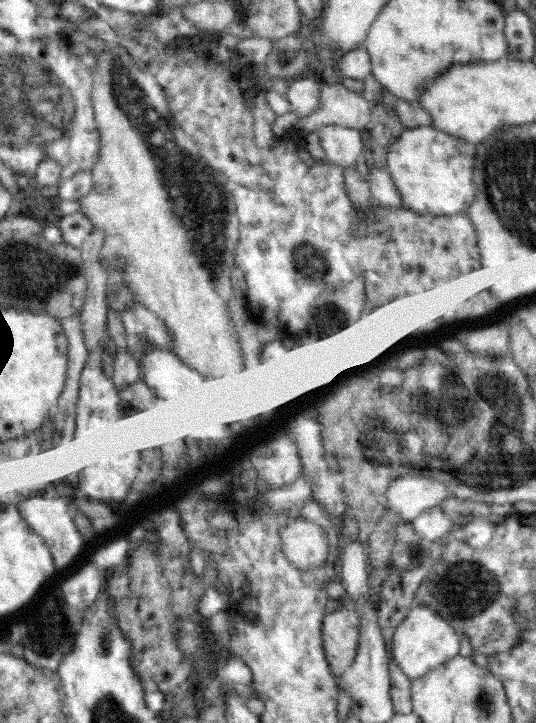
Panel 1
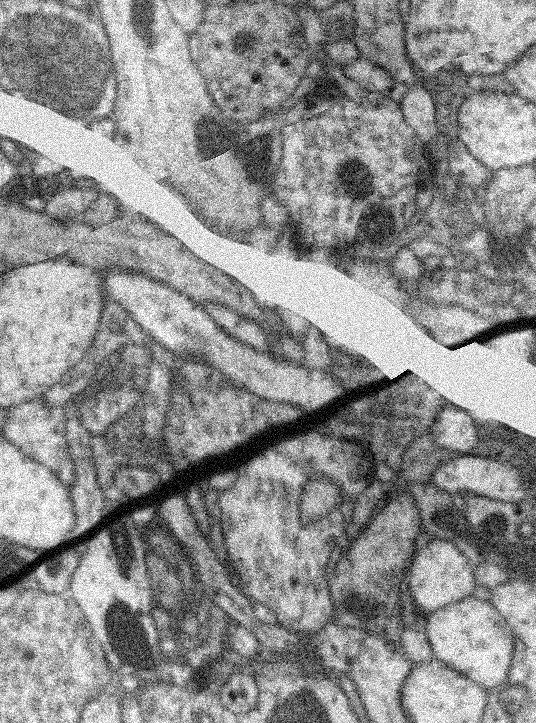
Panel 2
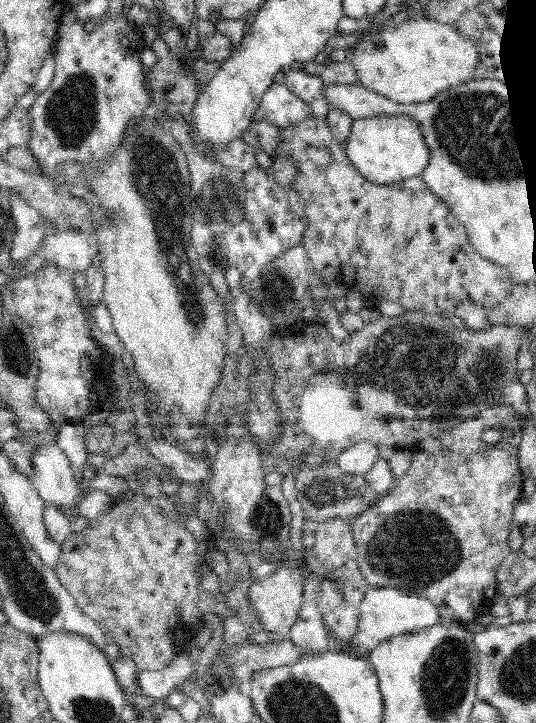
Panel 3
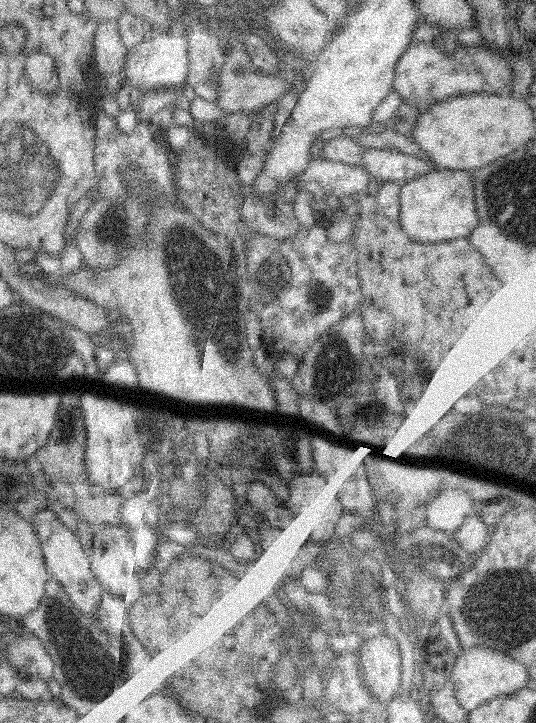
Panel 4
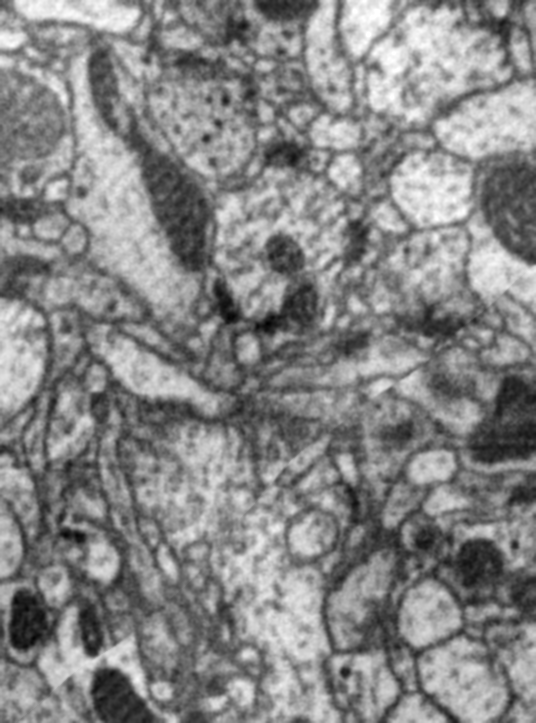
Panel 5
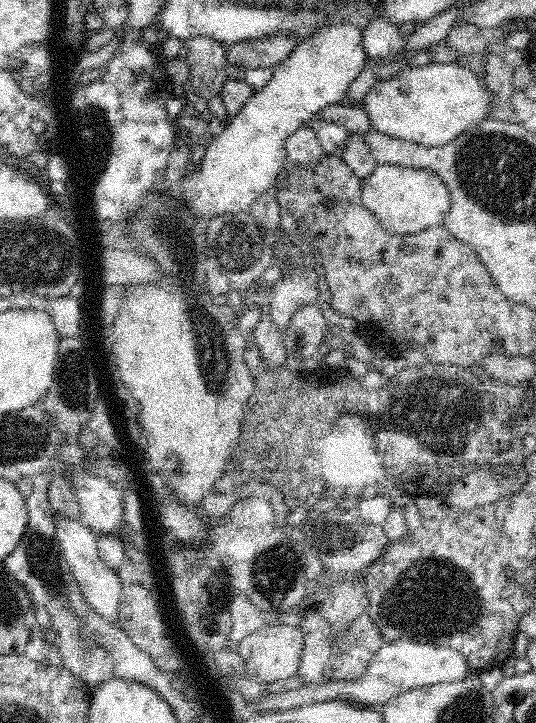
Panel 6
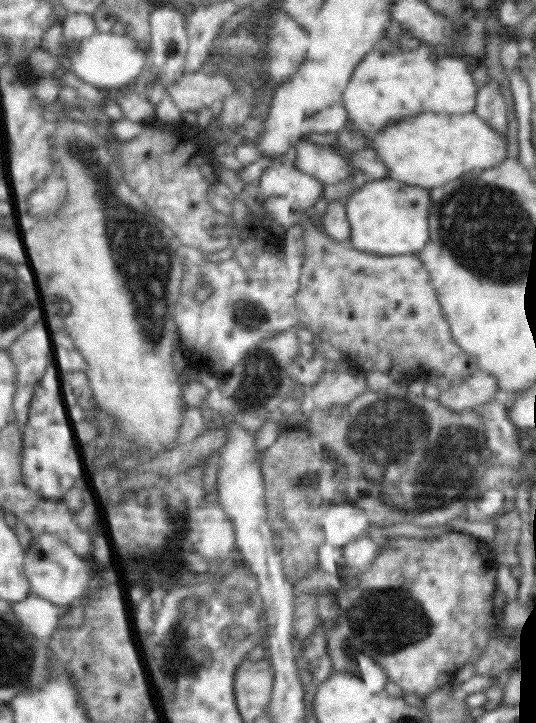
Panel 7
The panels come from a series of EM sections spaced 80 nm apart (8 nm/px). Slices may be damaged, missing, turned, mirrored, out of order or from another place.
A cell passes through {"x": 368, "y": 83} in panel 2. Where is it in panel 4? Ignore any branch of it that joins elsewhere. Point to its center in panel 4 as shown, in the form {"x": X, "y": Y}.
{"x": 385, "y": 165}

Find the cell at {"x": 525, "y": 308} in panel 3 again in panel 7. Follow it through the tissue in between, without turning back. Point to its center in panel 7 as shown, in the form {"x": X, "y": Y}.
{"x": 479, "y": 389}

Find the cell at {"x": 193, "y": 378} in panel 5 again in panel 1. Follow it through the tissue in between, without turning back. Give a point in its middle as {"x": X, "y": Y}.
{"x": 174, "y": 381}

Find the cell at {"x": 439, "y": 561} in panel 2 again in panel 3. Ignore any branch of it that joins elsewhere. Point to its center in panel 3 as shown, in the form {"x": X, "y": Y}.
{"x": 385, "y": 612}

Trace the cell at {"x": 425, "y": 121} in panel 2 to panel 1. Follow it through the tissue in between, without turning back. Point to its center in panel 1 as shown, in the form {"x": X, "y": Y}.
{"x": 341, "y": 145}

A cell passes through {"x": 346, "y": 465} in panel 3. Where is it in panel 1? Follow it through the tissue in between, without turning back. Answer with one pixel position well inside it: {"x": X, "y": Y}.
{"x": 420, "y": 492}

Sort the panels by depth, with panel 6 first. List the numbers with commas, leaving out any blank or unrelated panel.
6, 3, 4, 7, 1, 5, 2

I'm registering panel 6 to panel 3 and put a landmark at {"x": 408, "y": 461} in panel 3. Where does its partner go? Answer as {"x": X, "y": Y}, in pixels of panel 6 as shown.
{"x": 430, "y": 506}

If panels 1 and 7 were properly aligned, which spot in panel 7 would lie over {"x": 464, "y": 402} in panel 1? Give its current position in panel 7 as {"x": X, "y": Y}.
{"x": 405, "y": 428}

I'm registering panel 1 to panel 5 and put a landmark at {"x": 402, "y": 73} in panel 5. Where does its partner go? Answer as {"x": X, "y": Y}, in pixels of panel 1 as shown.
{"x": 401, "y": 45}

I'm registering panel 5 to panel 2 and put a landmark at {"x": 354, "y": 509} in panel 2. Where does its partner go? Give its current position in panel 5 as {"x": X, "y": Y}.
{"x": 344, "y": 546}

